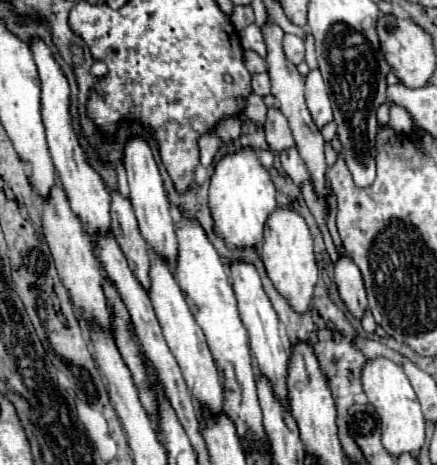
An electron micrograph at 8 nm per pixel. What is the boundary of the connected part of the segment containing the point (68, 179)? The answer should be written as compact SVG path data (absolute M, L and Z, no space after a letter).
M34 36L30 40L30 52L34 58L34 64L38 68L40 76L40 112L44 116L44 128L46 128L46 140L50 148L52 162L58 172L58 180L62 188L68 194L72 210L82 218L88 234L96 232L108 232L110 230L110 194L102 180L102 176L96 172L96 168L88 162L84 148L78 142L78 136L72 128L72 116L70 116L70 84L56 62L54 54L46 46L46 42L40 36Z

